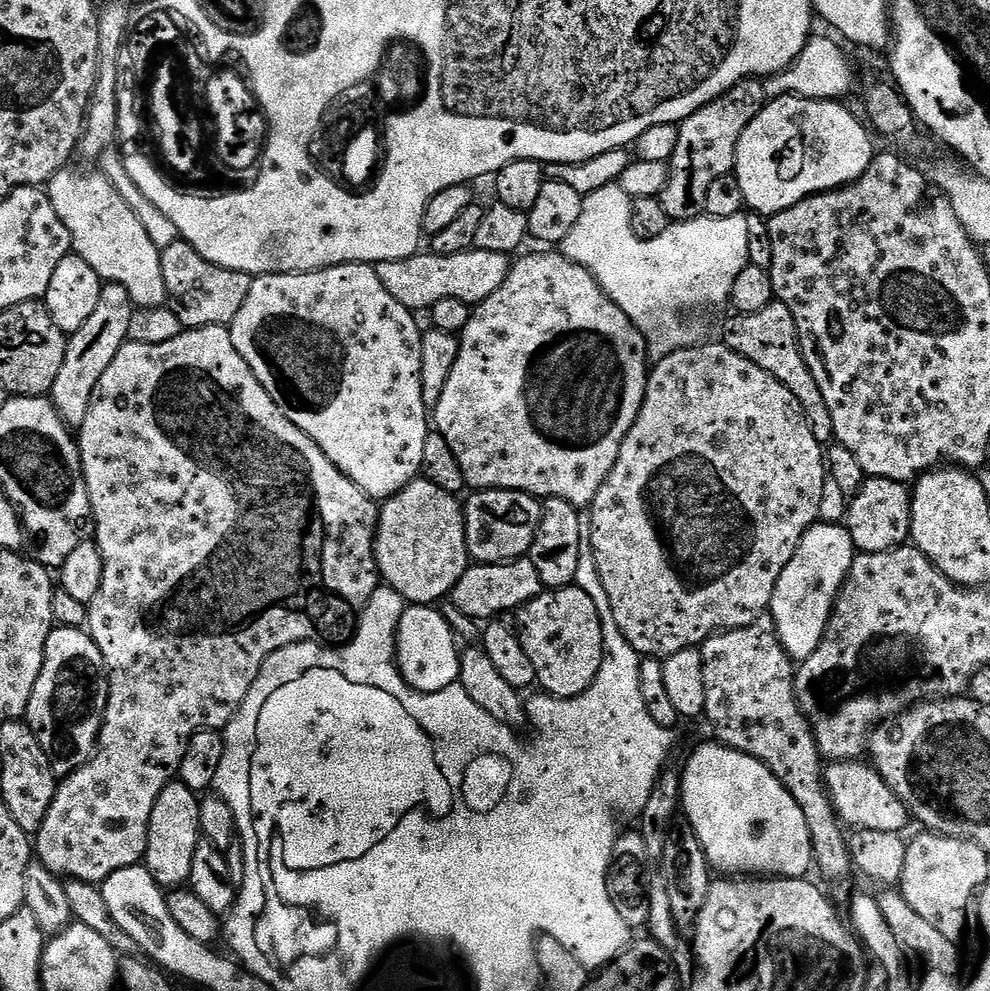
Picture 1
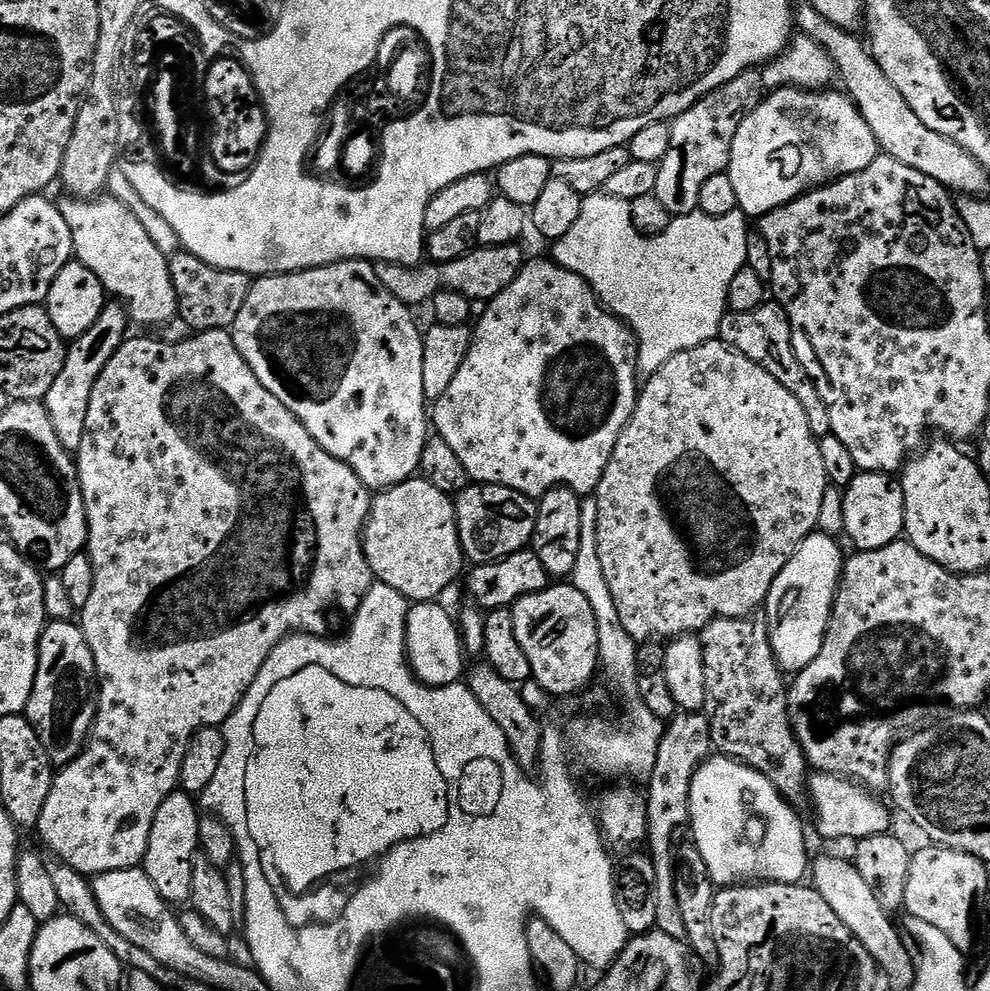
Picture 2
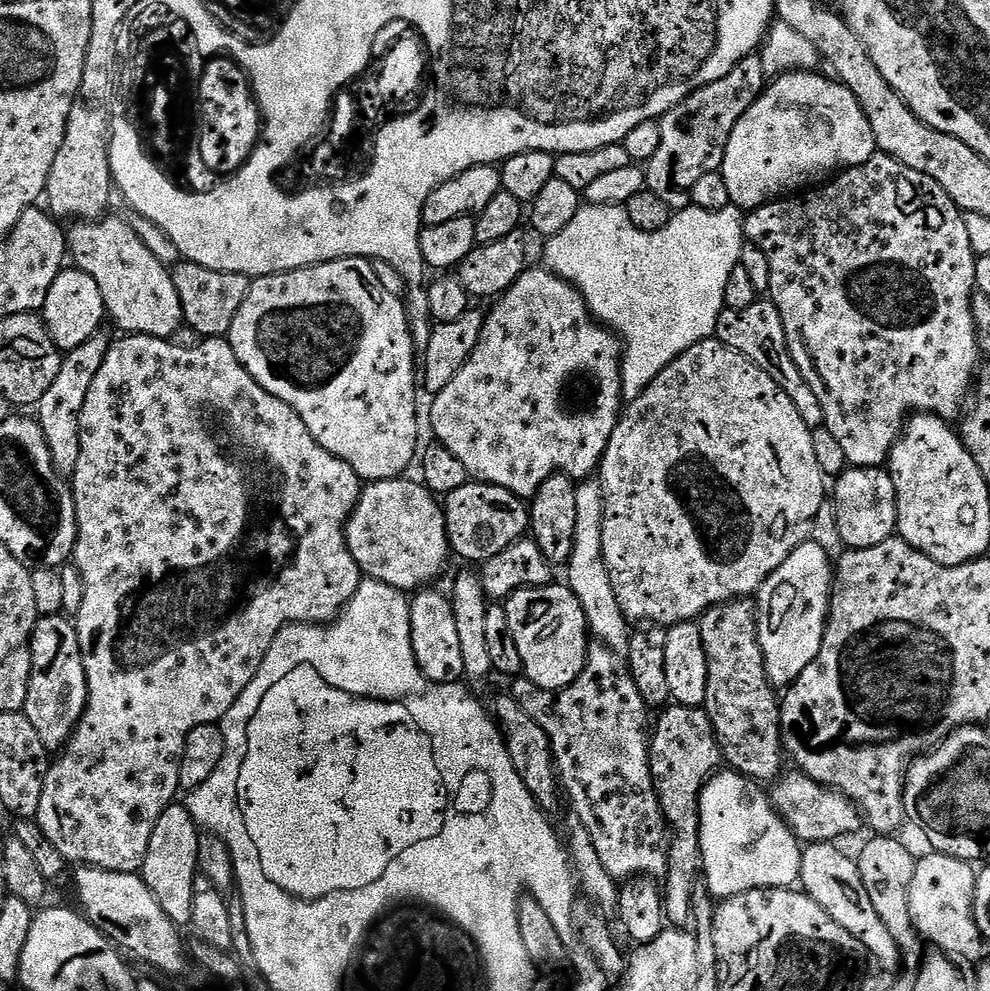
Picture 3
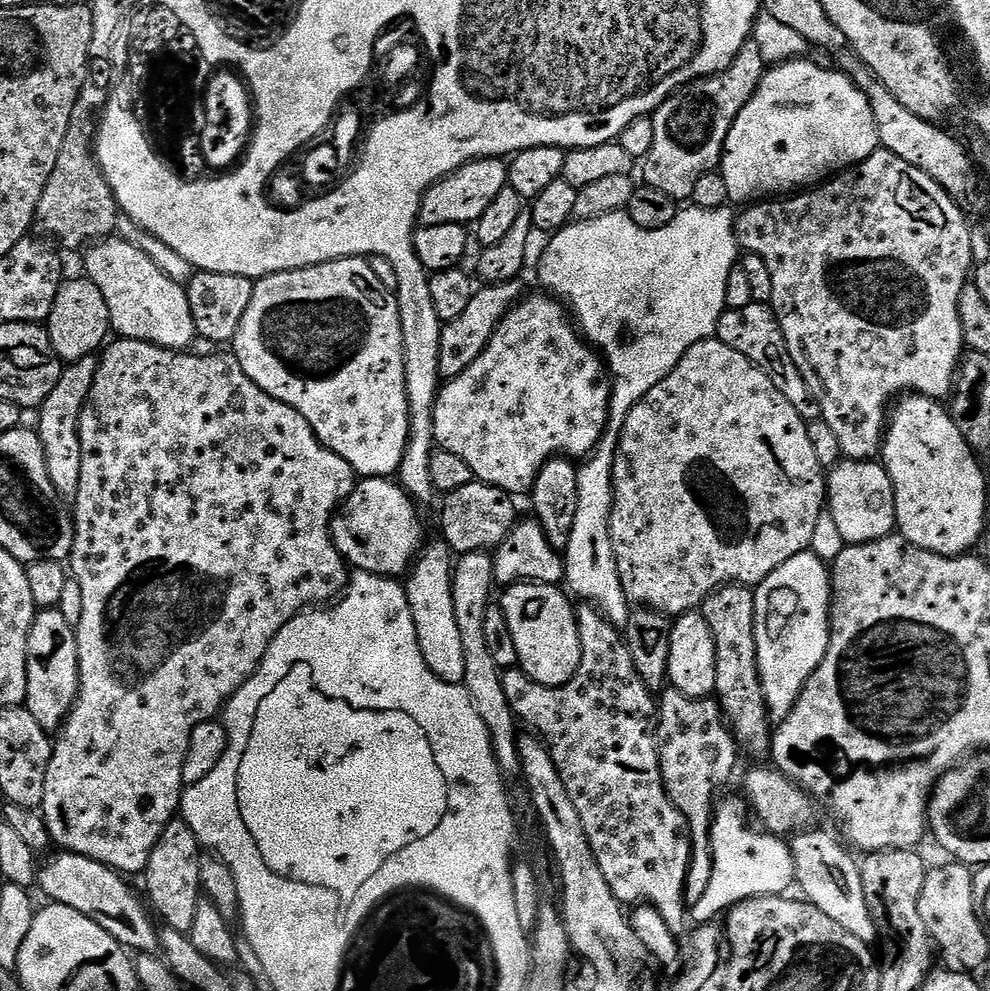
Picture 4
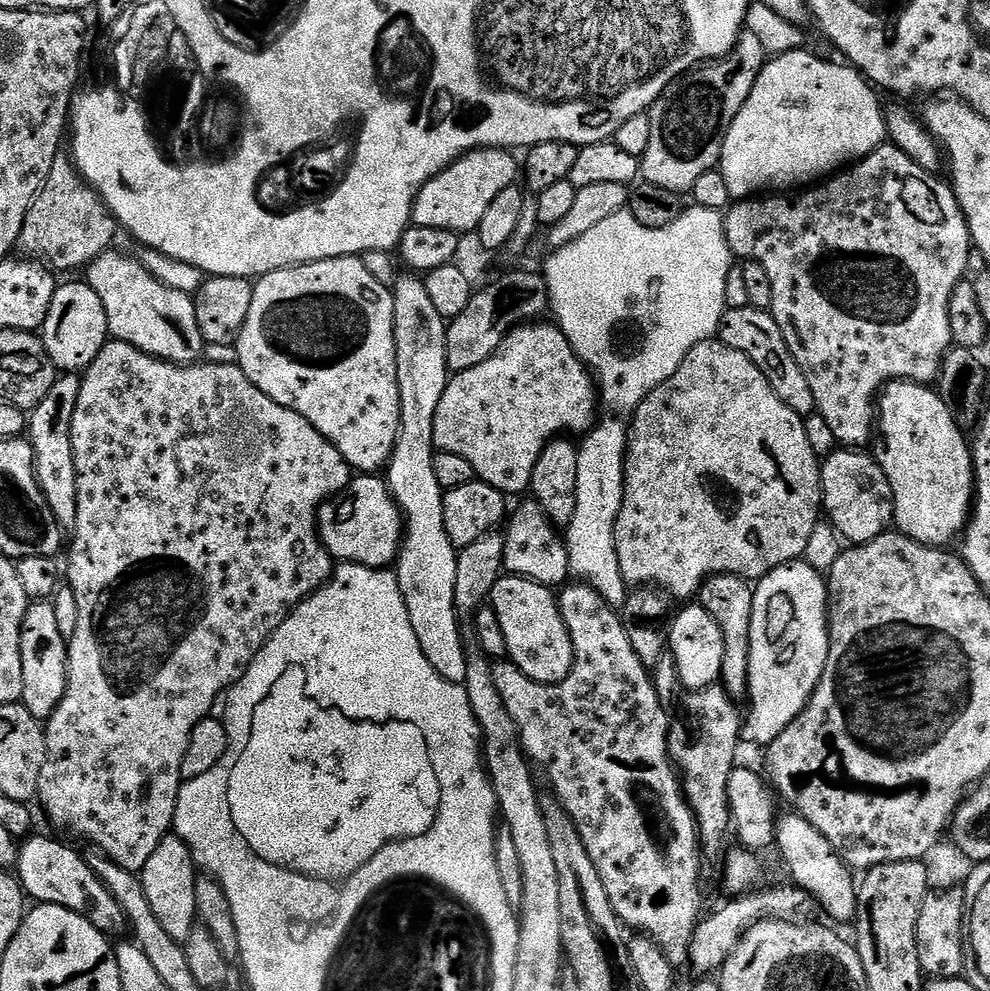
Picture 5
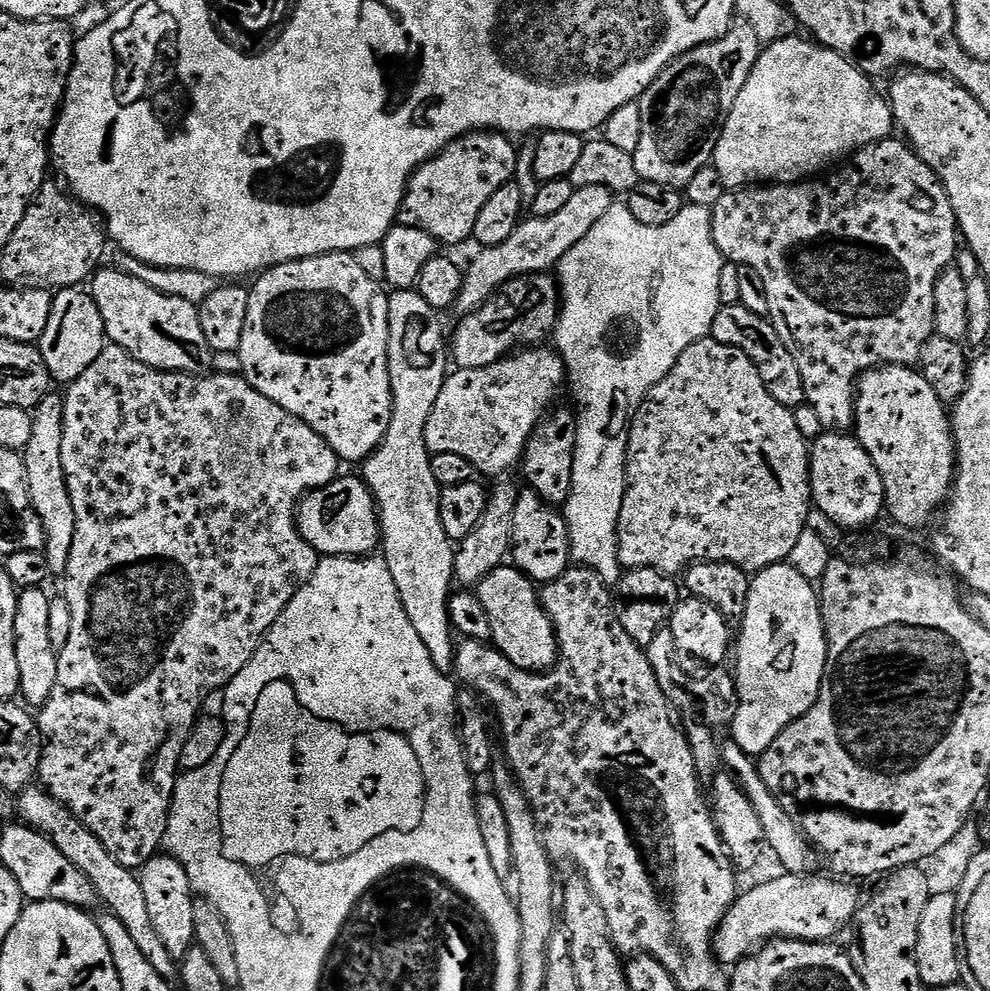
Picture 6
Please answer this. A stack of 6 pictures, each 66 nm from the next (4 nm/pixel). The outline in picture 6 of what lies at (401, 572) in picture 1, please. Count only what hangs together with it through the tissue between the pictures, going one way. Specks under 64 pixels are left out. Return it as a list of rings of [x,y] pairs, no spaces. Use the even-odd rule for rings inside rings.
[[[337,475],[325,488],[309,492],[298,505],[302,538],[306,538],[306,542],[310,542],[321,557],[370,556],[382,544],[380,513],[376,510],[372,491],[359,475],[344,475]]]

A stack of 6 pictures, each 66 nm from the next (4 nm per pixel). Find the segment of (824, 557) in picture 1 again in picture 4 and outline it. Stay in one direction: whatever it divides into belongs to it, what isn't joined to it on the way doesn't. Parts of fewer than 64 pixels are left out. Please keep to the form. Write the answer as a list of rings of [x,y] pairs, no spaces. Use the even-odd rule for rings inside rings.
[[[810,550],[794,554],[755,589],[756,662],[765,698],[795,698],[818,670],[828,649],[832,578],[827,563]]]

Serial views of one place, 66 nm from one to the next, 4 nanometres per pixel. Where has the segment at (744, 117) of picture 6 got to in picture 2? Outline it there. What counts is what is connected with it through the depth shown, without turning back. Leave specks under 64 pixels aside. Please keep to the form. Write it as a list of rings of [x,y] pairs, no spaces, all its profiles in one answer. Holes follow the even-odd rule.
[[[783,88],[768,92],[764,101],[742,122],[742,126],[738,126],[738,134],[734,134],[734,146],[730,150],[727,174],[738,197],[738,209],[745,217],[762,217],[775,208],[786,206],[791,200],[797,200],[805,192],[822,188],[843,176],[858,174],[881,155],[870,126],[866,126],[866,118],[858,114],[843,91],[832,91],[805,92],[802,88]]]

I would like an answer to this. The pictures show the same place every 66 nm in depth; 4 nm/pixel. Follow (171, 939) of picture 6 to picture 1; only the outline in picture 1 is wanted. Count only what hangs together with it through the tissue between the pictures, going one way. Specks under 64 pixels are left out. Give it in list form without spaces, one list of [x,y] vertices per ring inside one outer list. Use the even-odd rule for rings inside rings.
[[[177,778],[164,787],[162,794],[158,794],[158,802],[154,802],[154,810],[150,810],[148,841],[142,863],[165,890],[175,890],[188,884],[190,862],[194,862],[194,850],[202,839],[200,801],[201,797]]]

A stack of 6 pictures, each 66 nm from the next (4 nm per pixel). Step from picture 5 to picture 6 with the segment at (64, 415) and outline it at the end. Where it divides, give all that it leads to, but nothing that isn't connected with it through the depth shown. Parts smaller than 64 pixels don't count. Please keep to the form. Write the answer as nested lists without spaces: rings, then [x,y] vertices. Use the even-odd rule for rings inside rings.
[[[50,394],[42,398],[42,402],[32,412],[33,430],[30,434],[30,443],[24,447],[23,457],[26,466],[26,482],[30,486],[30,498],[32,506],[38,510],[38,514],[44,523],[44,529],[48,540],[44,544],[46,562],[50,564],[52,576],[63,577],[68,571],[70,562],[70,546],[74,546],[74,506],[70,503],[68,483],[66,482],[66,470],[62,470],[62,414],[64,413],[64,398],[60,394]]]

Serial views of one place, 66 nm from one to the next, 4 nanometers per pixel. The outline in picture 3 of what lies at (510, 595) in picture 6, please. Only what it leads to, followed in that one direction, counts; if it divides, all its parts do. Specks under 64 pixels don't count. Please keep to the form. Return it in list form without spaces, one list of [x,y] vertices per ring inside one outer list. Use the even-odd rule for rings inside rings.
[[[567,583],[518,590],[508,597],[504,609],[506,618],[510,618],[510,634],[514,634],[518,654],[522,654],[523,675],[534,686],[551,692],[572,685],[582,674],[582,666],[586,666],[590,629],[582,602],[578,602]]]

